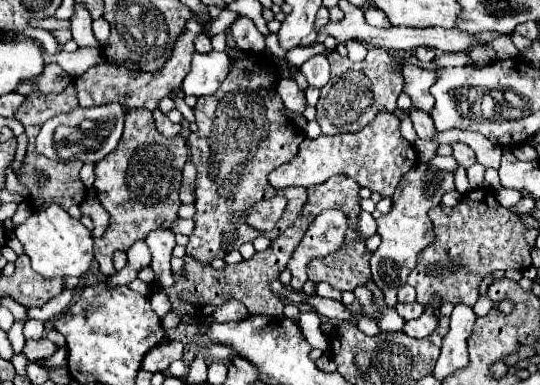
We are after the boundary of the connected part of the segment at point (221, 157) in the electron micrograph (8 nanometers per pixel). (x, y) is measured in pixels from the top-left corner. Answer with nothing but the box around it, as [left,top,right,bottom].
[187,28,307,266]

